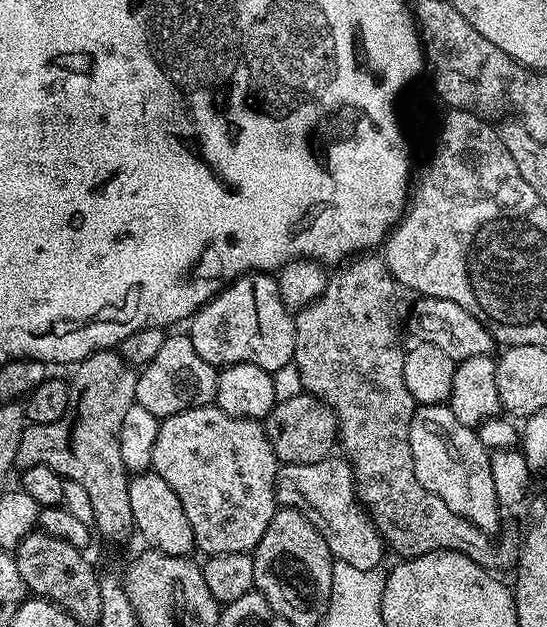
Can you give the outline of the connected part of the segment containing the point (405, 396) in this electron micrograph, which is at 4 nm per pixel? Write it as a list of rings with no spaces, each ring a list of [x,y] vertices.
[[[365,252],[343,263],[337,270],[340,271],[329,277],[322,296],[295,315],[294,365],[302,376],[304,390],[325,402],[336,413],[338,446],[341,451],[344,449],[343,457],[352,465],[356,496],[384,538],[385,547],[391,553],[393,550],[400,560],[417,558],[426,552],[453,550],[485,568],[511,567],[514,546],[508,542],[492,543],[493,539],[470,520],[450,512],[450,508],[446,508],[446,500],[434,496],[434,492],[426,492],[426,488],[418,484],[418,476],[414,476],[410,420],[418,404],[414,396],[410,396],[402,376],[405,351],[396,347],[396,326],[392,323],[392,301],[396,298],[398,283],[388,271],[388,265],[379,253]]]

